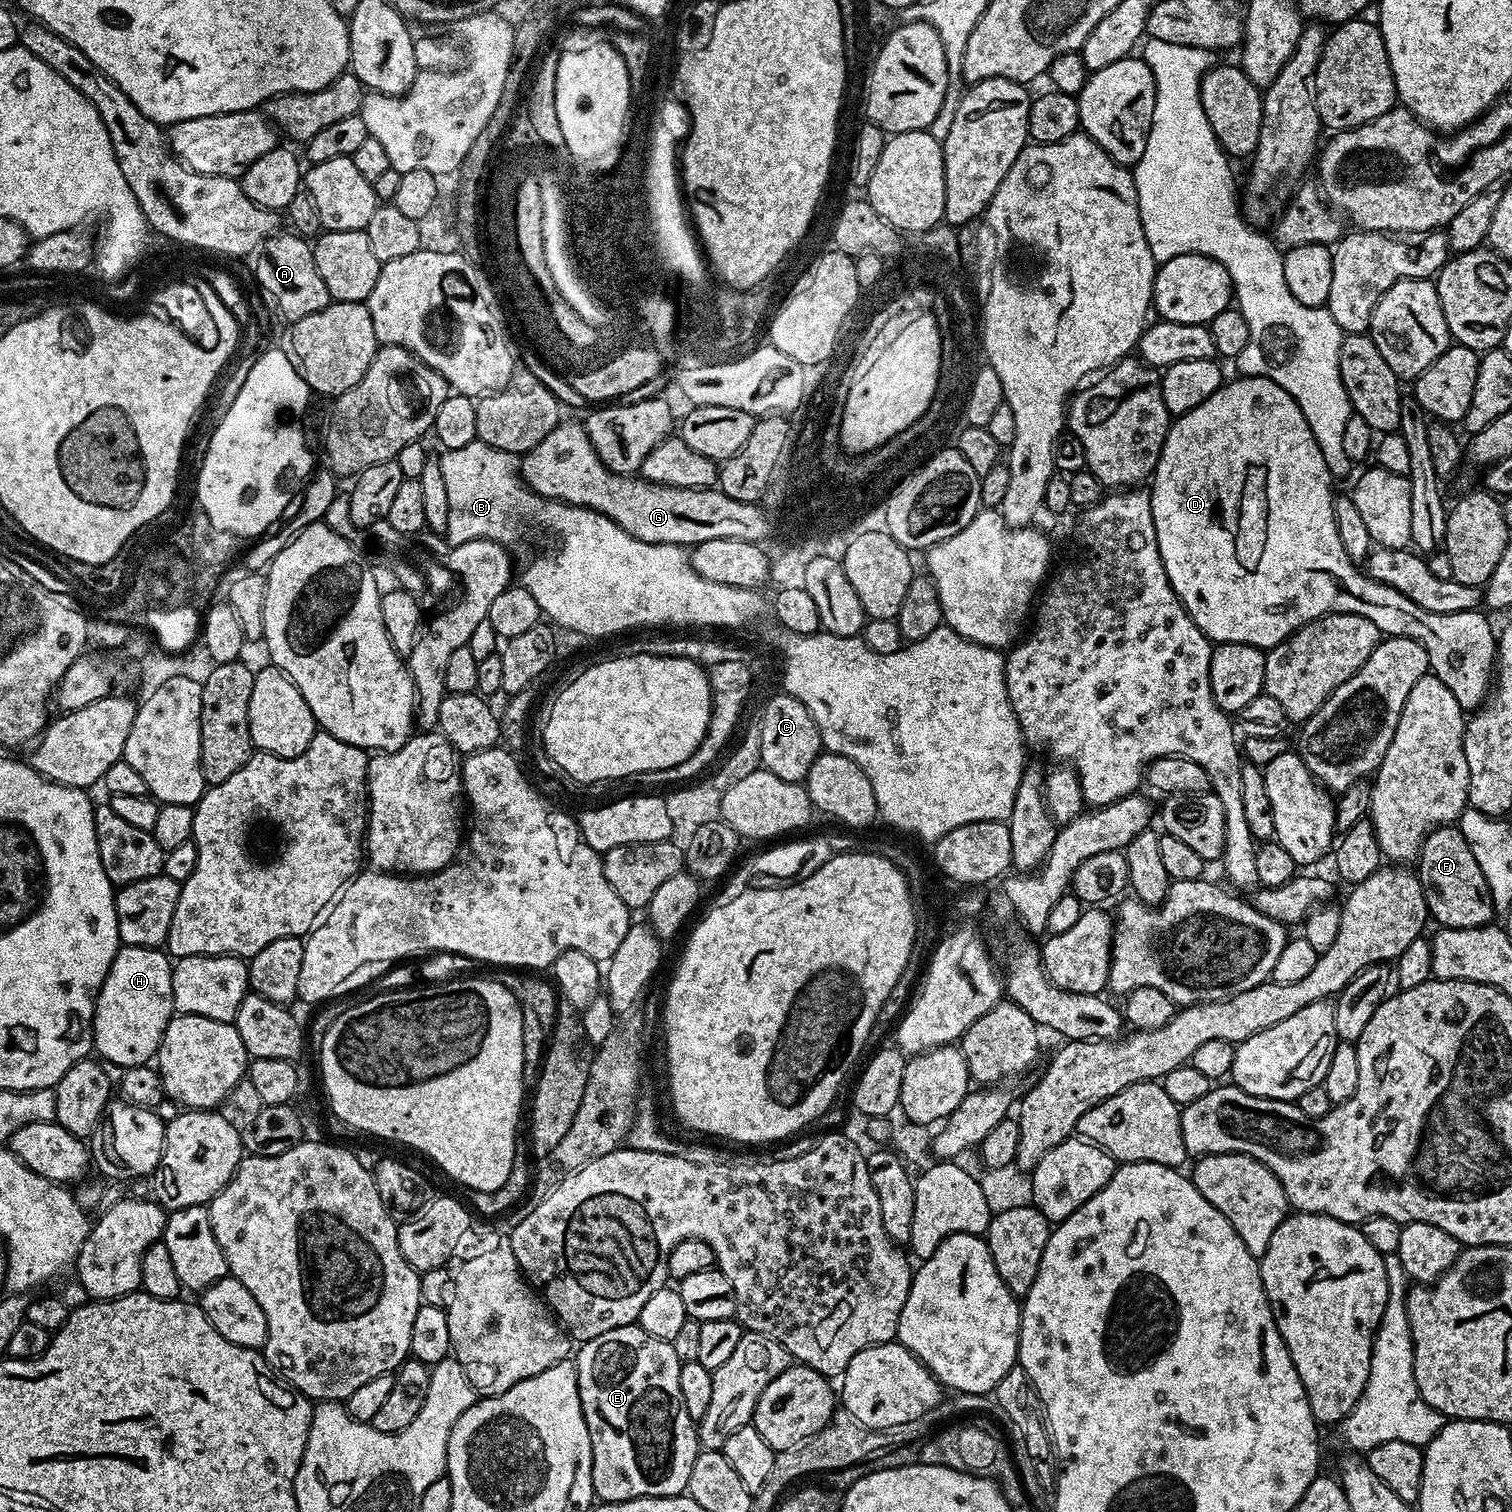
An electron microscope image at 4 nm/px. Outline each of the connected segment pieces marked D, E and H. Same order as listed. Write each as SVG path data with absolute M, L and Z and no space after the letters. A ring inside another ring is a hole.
M1240 376L1236 380L1229 379L1220 385L1218 391L1210 394L1202 406L1194 406L1186 414L1175 417L1171 421L1168 433L1162 446L1162 454L1156 463L1156 471L1150 477L1150 491L1152 494L1152 513L1154 514L1154 534L1158 538L1158 554L1162 554L1162 566L1166 566L1166 578L1170 578L1170 586L1174 594L1182 602L1182 606L1190 614L1190 618L1216 644L1242 642L1255 648L1269 649L1275 644L1281 644L1286 637L1297 632L1303 624L1317 620L1320 616L1327 616L1330 612L1349 612L1362 614L1362 618L1370 618L1374 626L1378 626L1381 637L1401 636L1418 642L1426 650L1428 666L1431 675L1438 677L1458 698L1458 706L1465 710L1475 710L1488 698L1488 693L1494 684L1494 669L1496 667L1497 629L1483 616L1480 610L1459 612L1458 614L1434 614L1434 610L1422 610L1418 602L1410 602L1406 594L1394 590L1394 586L1386 586L1374 578L1370 578L1352 559L1342 550L1342 538L1338 538L1338 526L1334 522L1334 491L1332 483L1334 477L1326 466L1326 458L1322 458L1322 450L1314 438L1314 430L1310 430L1310 422L1306 422L1306 414L1274 382L1265 376Z
M634 1323L618 1326L618 1330L606 1330L606 1334L598 1334L598 1338L583 1341L579 1348L574 1363L582 1414L590 1430L595 1499L605 1504L617 1504L647 1496L685 1495L690 1470L694 1470L696 1455L702 1449L697 1425L690 1414L686 1414L686 1402L682 1402L682 1390L678 1386L682 1362L678 1354L674 1354L674 1346L646 1334L639 1323Z
M124 946L117 952L106 978L96 995L96 1009L92 1015L92 1042L103 1059L126 1069L148 1064L155 1057L162 1042L162 1034L174 1015L172 1003L172 970L174 964L167 951L142 946Z

